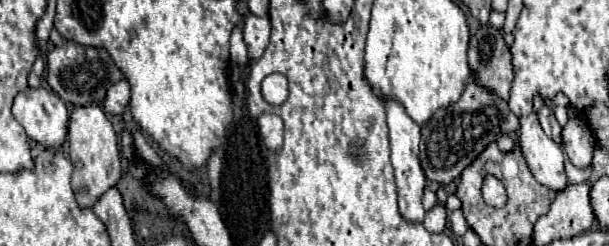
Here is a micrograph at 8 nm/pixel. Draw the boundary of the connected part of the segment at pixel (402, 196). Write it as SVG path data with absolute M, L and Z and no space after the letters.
M384 98L384 108L388 116L388 128L390 128L390 148L392 148L392 166L396 174L396 186L398 186L398 204L400 214L410 222L422 222L424 220L424 208L422 208L422 194L424 186L428 184L426 176L422 174L422 166L418 162L418 150L420 150L420 126L406 114L404 106L394 98Z

